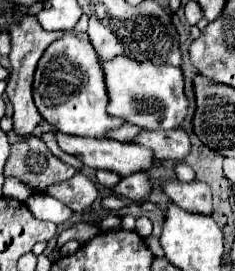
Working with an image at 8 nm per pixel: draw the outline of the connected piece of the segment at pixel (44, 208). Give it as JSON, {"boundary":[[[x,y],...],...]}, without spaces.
{"boundary":[[[31,196],[27,202],[27,208],[35,214],[35,218],[39,220],[49,220],[49,222],[55,222],[55,224],[63,224],[71,218],[73,210],[67,208],[63,202],[59,202],[57,198],[51,198],[51,196]]]}

